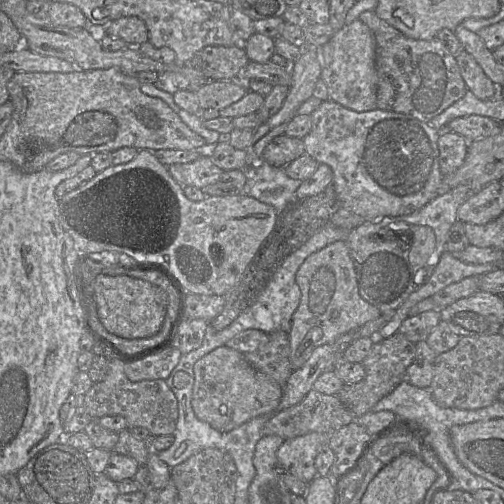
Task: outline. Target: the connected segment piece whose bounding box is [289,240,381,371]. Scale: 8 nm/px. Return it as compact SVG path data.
M345 240L335 241L308 256L296 272L301 299L289 331L292 371L302 367L314 349L336 340L381 315L359 293L354 262Z

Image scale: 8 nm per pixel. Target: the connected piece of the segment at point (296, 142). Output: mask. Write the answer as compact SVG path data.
M283 134L271 140L265 147L262 158L271 166L284 168L303 154L305 146L302 139Z

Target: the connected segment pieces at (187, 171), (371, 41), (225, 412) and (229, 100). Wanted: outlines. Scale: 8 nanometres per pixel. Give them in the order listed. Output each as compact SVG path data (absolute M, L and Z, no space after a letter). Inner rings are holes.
M209 149L193 162L168 166L168 171L181 186L199 189L217 182L224 172L212 161Z
M360 20L345 24L321 49L320 78L327 86L329 99L356 112L377 109L376 40L370 28Z
M226 345L213 349L212 351L210 351L209 353L201 357L199 360L197 360L197 362L193 365L193 372L194 372L194 384L193 384L193 390L192 390L191 403L192 403L194 414L199 420L208 423L212 428L218 430L219 432L229 432L239 427L240 425L250 421L253 418L275 412L278 409L278 406L280 404L280 401L283 395L283 389L281 385L279 385L275 380L271 379L270 377L255 370L245 360L244 354L238 352L235 349L227 347Z
M210 80L196 92L196 95L202 110L221 110L239 101L247 92L248 88L238 80Z

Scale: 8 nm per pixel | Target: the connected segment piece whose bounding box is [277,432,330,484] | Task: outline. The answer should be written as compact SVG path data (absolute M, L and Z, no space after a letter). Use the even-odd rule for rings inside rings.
M311 432L285 439L277 450L278 462L299 480L309 484L316 476L315 458L330 434Z

